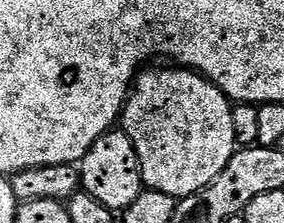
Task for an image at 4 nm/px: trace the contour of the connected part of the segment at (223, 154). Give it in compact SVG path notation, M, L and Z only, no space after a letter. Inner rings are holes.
M192 69L148 70L135 79L123 111L123 129L135 144L142 183L178 200L190 198L210 186L239 149L234 107L215 83Z

